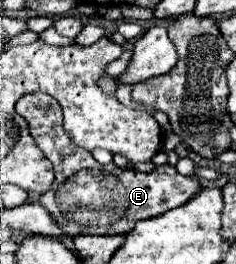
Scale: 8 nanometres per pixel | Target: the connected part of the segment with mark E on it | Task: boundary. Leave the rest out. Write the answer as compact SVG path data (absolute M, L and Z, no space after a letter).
M43 92L27 94L17 102L17 114L21 114L37 146L55 166L55 182L47 192L43 192L37 202L53 216L53 220L63 226L67 236L107 236L107 234L127 234L139 220L159 216L167 210L183 206L199 194L203 188L197 178L181 176L173 166L155 166L151 172L137 172L129 168L119 168L113 162L99 164L91 152L75 146L71 138L63 132L63 112L59 102Z

